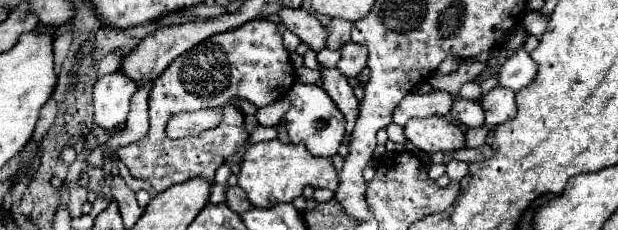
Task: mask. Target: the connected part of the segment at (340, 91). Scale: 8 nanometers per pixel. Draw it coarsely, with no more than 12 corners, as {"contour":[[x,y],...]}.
{"contour":[[322,67],[322,87],[354,129],[358,99],[336,67]]}

